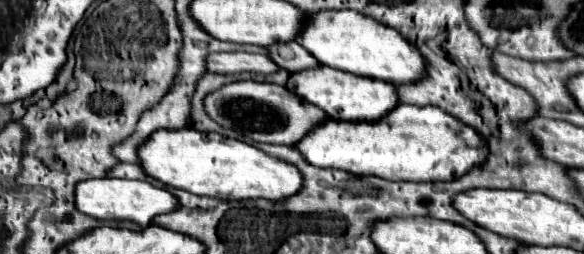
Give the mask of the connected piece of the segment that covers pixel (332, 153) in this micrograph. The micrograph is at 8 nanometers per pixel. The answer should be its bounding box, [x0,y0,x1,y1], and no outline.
[294,105,486,181]

